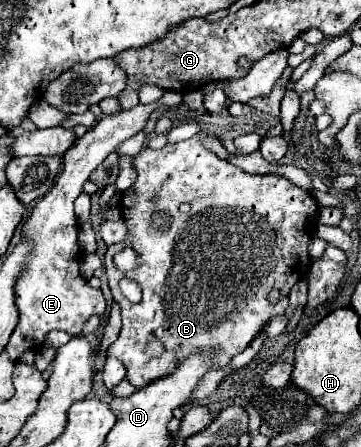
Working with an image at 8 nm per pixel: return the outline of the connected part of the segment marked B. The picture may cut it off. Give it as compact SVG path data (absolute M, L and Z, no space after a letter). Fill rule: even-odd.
M199 132L189 140L167 144L161 150L143 146L143 150L133 156L137 180L121 194L121 216L127 224L129 236L125 242L107 248L103 264L113 298L121 304L123 328L119 338L109 346L107 356L125 364L127 380L135 388L149 384L159 376L167 376L183 356L199 348L213 348L217 352L215 368L227 366L229 360L243 352L271 318L285 312L291 286L307 276L311 264L307 244L315 234L319 216L319 204L313 194L301 190L283 176L255 176L243 172L205 148L201 142L205 136L209 136L209 132ZM153 214L171 216L171 226L157 228L153 224ZM127 246L139 254L141 266L133 272L119 272L113 266L113 254ZM121 278L133 278L141 286L143 300L139 304L133 304L123 296L119 288ZM273 288L281 292L277 304L267 300Z

